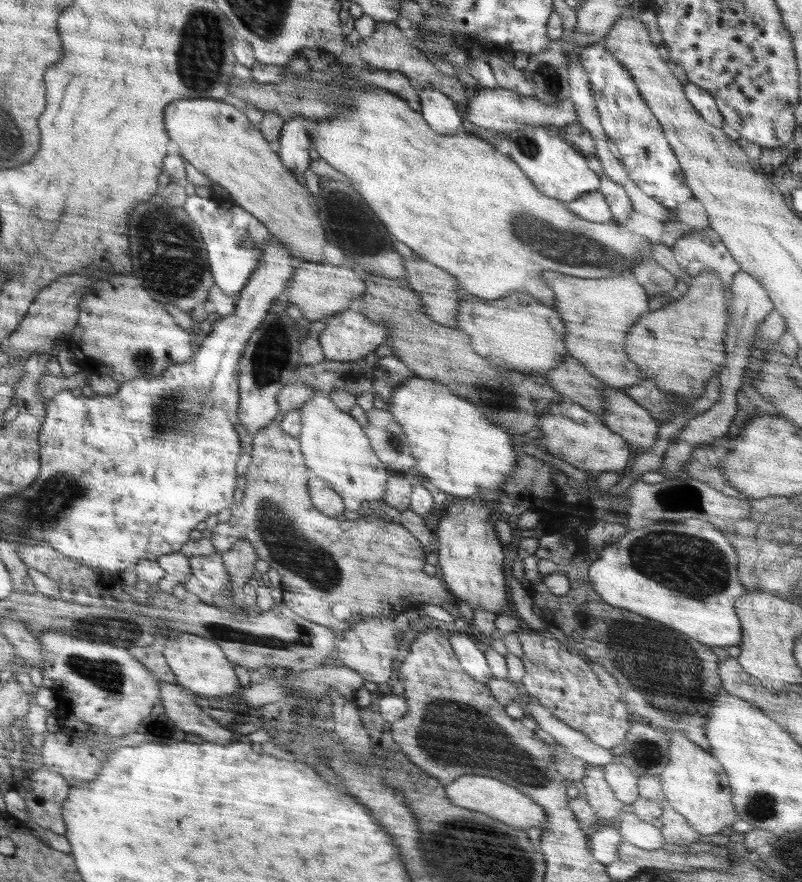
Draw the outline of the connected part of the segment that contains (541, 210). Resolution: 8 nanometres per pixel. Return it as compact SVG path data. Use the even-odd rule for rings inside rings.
M258 61L249 69L256 83L293 82L294 84L304 86L304 88L309 88L314 91L320 90L320 92L324 93L336 92L338 97L341 96L348 99L348 110L346 110L344 114L314 120L314 130L309 134L311 148L314 148L314 150L318 152L318 156L320 156L322 160L326 160L332 168L335 168L338 172L348 177L347 182L353 184L354 188L361 194L362 198L366 200L366 204L370 206L373 213L384 223L384 226L395 240L404 242L419 258L431 262L434 266L438 266L442 270L449 272L457 280L458 286L471 295L480 297L486 301L496 301L510 295L514 290L524 290L524 292L532 294L536 301L540 301L552 308L555 303L555 294L551 288L542 284L541 272L544 272L544 270L554 270L554 272L560 274L568 274L568 276L580 278L604 278L610 275L624 275L634 281L631 275L631 268L636 263L639 263L645 256L652 256L650 252L652 242L639 234L630 232L622 223L614 220L608 223L596 223L580 218L580 216L568 210L567 203L564 201L542 194L542 192L534 187L534 184L526 177L524 171L509 155L498 152L490 143L480 140L478 136L470 136L470 134L464 134L464 136L460 136L458 133L454 135L438 134L428 126L428 123L424 121L424 118L419 112L412 111L410 107L408 107L408 104L403 98L397 97L394 93L390 93L386 89L362 86L362 84L354 78L354 74L352 74L348 68L344 68L344 65L342 66L342 64L336 62L335 66L334 70L330 70L330 67L328 70L322 70L322 72L314 72L310 69L308 72L296 76L290 74L283 66L266 65ZM516 220L522 220L522 230L526 228L524 224L532 224L532 226L528 226L530 230L524 230L522 236L516 236L516 234L514 234L514 224L516 224Z

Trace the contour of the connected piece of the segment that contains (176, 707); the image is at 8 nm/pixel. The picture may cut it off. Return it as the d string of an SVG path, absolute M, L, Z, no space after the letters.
M159 680L161 703L166 708L168 718L184 732L192 732L202 736L208 742L228 744L232 742L232 732L222 724L214 722L208 714L204 714L192 700L192 690L185 686L164 684Z

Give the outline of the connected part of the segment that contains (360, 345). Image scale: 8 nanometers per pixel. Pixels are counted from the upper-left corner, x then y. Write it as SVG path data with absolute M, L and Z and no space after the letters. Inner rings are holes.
M356 306L336 313L328 320L325 320L326 328L319 335L323 355L327 361L350 362L362 359L374 352L377 346L384 343L389 335L386 325L378 325L361 312L356 311Z

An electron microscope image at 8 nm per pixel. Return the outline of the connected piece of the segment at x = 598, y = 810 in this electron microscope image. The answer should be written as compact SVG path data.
M602 765L588 767L578 785L586 793L586 800L596 816L614 825L619 824L615 822L615 816L618 816L625 804L615 797L614 791L606 782Z

